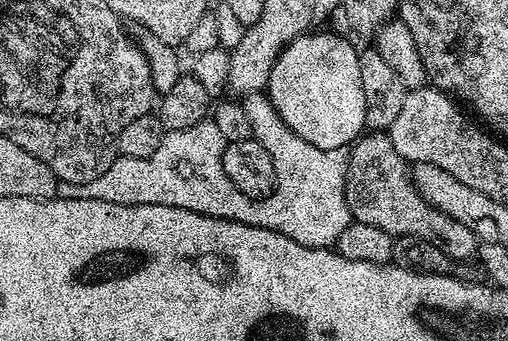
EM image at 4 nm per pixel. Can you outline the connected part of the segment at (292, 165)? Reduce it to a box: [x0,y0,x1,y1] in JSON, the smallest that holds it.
[57,93,351,248]

